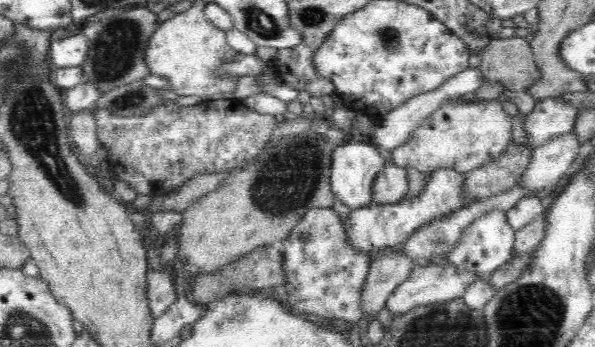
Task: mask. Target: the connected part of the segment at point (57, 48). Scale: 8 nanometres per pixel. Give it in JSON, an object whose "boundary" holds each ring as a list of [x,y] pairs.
{"boundary":[[[80,32],[76,36],[52,38],[49,59],[53,69],[81,65],[88,56],[88,41]]]}

